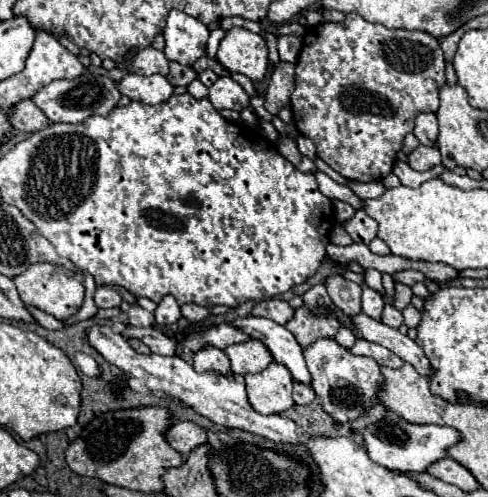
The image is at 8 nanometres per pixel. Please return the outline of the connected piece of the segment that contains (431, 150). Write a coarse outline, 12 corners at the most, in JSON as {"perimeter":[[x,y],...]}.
{"perimeter":[[419,145],[409,155],[415,171],[427,171],[441,165],[437,147]]}

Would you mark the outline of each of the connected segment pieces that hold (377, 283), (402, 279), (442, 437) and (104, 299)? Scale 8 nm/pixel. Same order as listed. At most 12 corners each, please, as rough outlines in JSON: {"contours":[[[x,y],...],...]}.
{"contours":[[[367,269],[363,279],[371,289],[383,293],[381,273]],[[399,271],[393,273],[395,283],[413,287],[425,281],[425,275],[419,271]],[[401,417],[369,425],[371,461],[423,473],[459,431]],[[97,287],[93,299],[99,309],[119,307],[119,293],[111,287]]]}

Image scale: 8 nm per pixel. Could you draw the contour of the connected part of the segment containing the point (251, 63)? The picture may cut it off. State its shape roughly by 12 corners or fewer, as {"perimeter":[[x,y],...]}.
{"perimeter":[[233,27],[217,59],[231,73],[261,81],[267,45],[257,33]]}

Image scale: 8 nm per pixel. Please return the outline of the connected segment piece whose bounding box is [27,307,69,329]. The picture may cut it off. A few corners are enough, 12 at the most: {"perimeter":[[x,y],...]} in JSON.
{"perimeter":[[27,307],[35,321],[45,329],[69,327],[59,321],[53,315],[47,315],[35,307]]}

